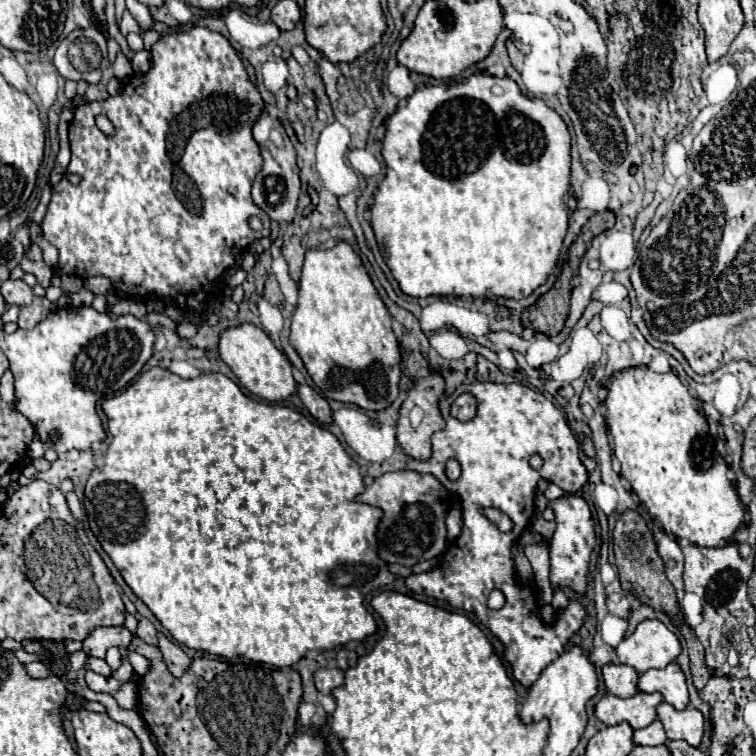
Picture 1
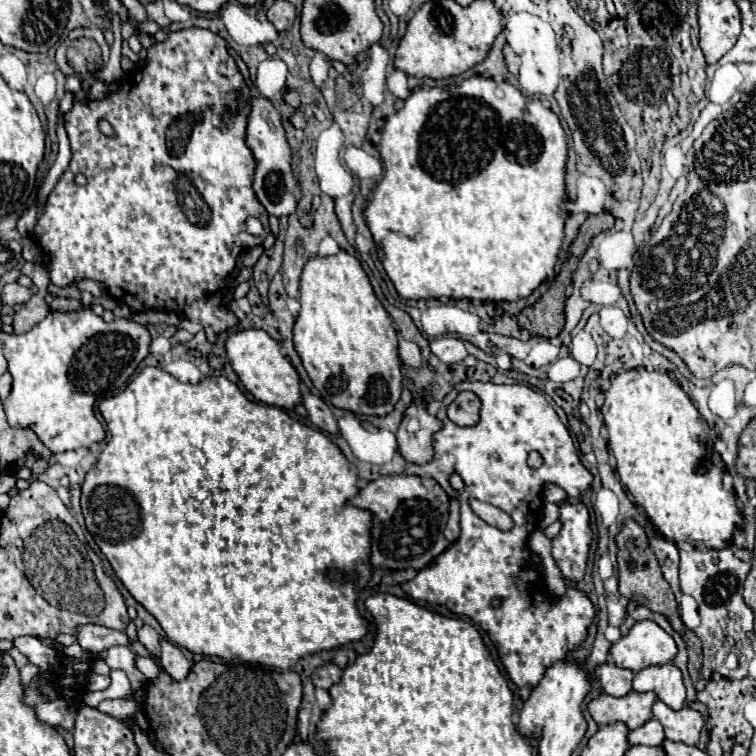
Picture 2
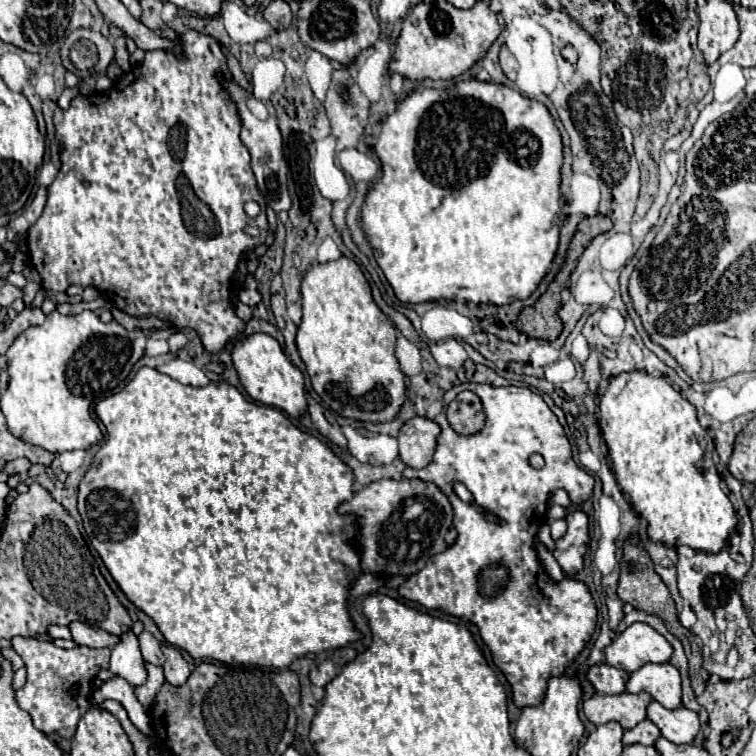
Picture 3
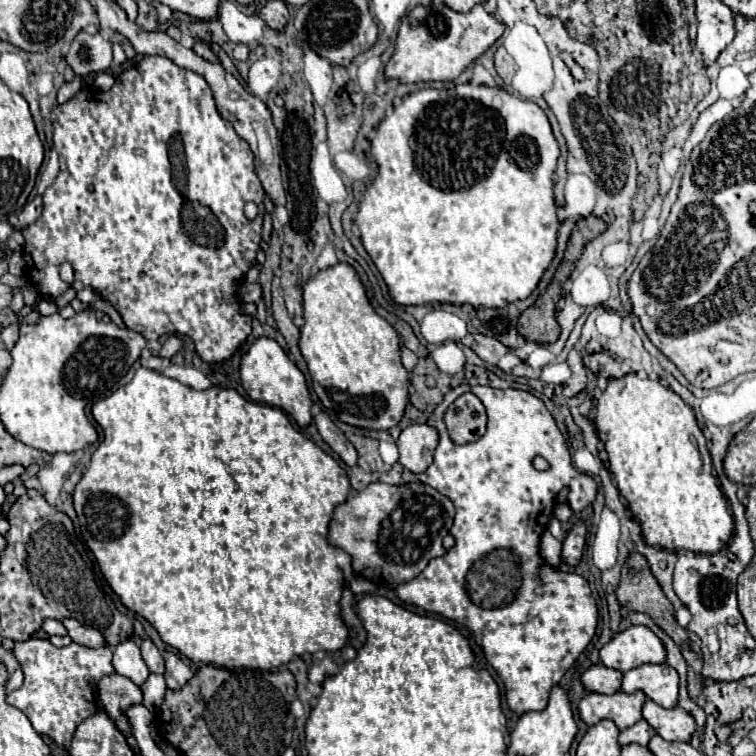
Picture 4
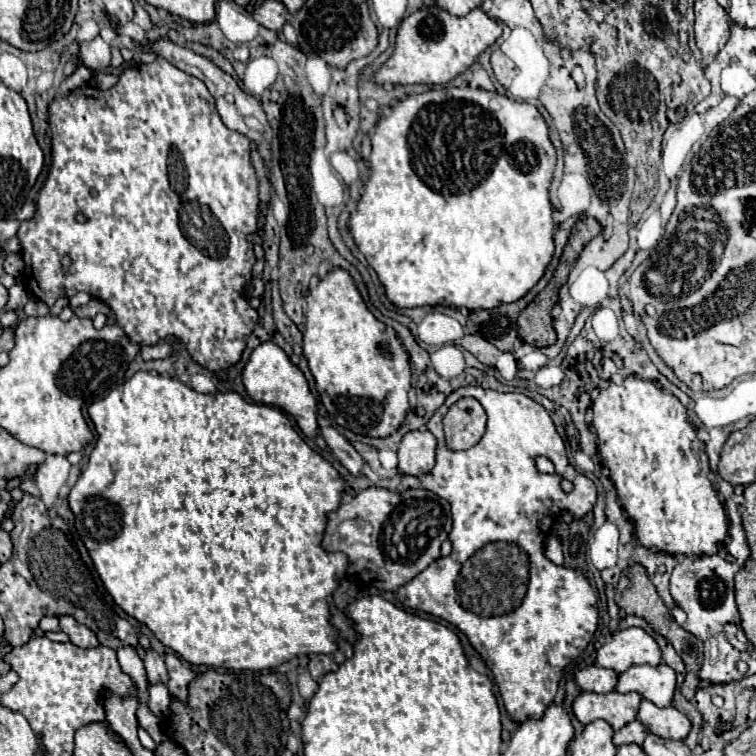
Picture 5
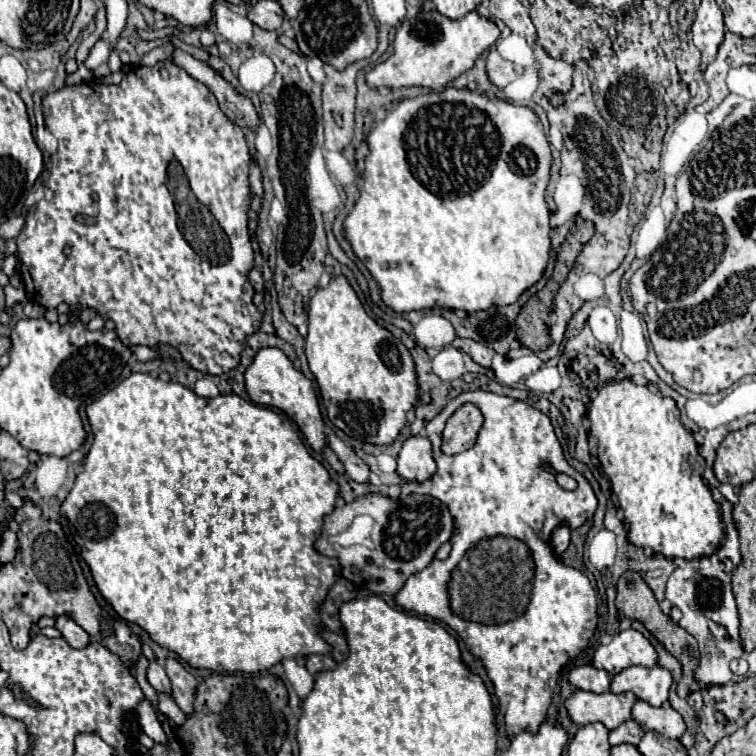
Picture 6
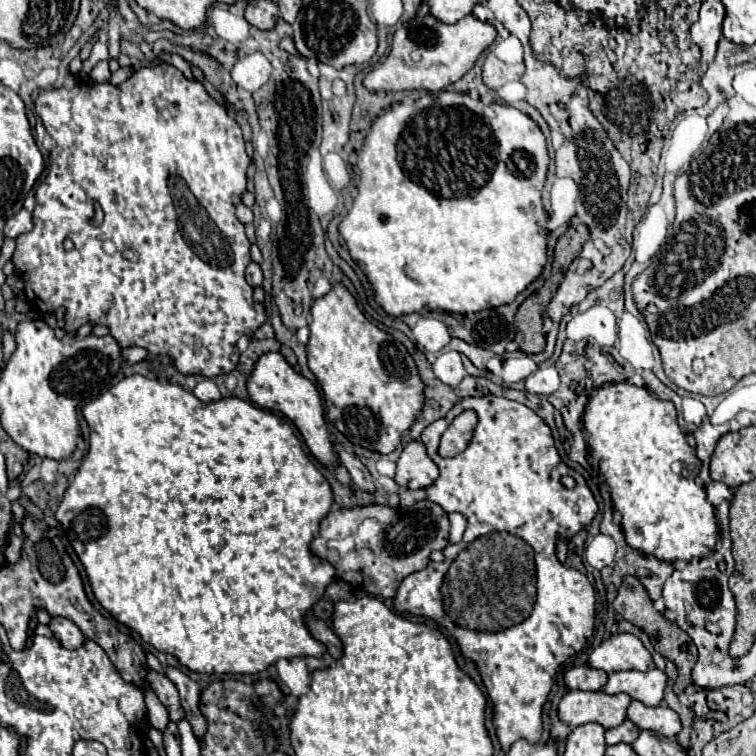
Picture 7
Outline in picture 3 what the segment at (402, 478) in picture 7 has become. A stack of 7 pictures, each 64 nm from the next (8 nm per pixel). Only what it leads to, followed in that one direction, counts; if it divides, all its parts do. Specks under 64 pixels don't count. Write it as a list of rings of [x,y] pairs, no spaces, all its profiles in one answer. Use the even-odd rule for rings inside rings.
[[[414,416],[412,420],[408,420],[398,434],[400,460],[414,470],[426,468],[434,456],[438,434],[438,424],[428,418]]]

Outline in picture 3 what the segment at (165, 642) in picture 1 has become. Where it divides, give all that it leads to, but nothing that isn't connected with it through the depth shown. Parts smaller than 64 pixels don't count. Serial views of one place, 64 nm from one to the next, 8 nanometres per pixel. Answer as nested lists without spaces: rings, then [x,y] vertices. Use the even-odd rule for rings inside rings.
[[[162,644],[162,652],[166,656],[166,662],[162,666],[166,682],[172,684],[172,686],[184,684],[188,680],[188,676],[190,676],[190,664],[184,660],[180,650],[176,650],[170,644]]]

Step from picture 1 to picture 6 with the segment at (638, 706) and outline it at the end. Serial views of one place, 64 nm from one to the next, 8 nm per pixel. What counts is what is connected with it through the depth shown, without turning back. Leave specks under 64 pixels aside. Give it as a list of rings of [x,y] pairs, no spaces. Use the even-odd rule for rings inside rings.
[[[576,690],[564,702],[564,706],[568,710],[570,720],[578,726],[602,722],[608,730],[614,730],[630,718],[630,708],[634,702],[636,702],[636,696],[632,692],[594,694],[594,692]]]

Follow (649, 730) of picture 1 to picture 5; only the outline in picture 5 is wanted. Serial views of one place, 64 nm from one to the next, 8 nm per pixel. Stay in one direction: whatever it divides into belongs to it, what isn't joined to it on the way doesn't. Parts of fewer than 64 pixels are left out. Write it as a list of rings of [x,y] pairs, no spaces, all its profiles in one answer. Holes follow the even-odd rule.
[[[634,720],[630,724],[626,724],[624,728],[620,728],[618,732],[614,732],[614,746],[622,746],[622,744],[642,744],[642,740],[646,738],[648,730],[644,728],[642,722]]]

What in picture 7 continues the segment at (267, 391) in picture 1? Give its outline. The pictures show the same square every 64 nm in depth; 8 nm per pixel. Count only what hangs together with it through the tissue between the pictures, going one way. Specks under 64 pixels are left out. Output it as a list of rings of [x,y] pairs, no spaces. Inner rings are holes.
[[[268,352],[268,354],[260,356],[254,372],[248,378],[248,394],[256,406],[272,410],[272,412],[282,412],[288,420],[292,420],[296,424],[296,428],[300,430],[308,450],[320,464],[332,466],[332,468],[338,466],[338,456],[334,452],[334,444],[330,440],[330,432],[328,432],[328,426],[324,420],[324,406],[322,406],[320,392],[302,374],[296,374],[290,368],[290,364],[284,360],[282,354]]]

